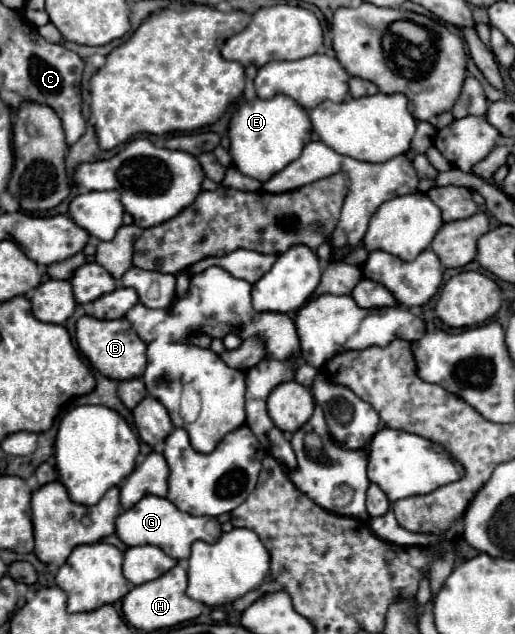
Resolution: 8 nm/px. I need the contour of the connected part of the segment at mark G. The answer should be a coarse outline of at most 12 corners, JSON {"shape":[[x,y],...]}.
{"shape":[[146,495],[116,519],[126,545],[156,545],[180,561],[216,543],[216,517],[194,517]]}

